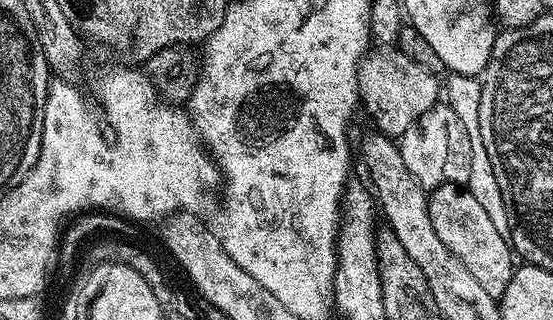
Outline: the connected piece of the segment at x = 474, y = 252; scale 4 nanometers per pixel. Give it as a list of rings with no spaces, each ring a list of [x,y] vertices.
[[[444,184],[429,191],[426,204],[428,216],[432,216],[432,228],[436,228],[436,236],[444,240],[444,248],[448,248],[448,252],[455,254],[460,264],[472,272],[473,278],[483,286],[484,292],[488,292],[488,296],[502,299],[504,288],[508,288],[508,280],[512,280],[514,275],[516,262],[508,239],[496,232],[492,219],[476,201],[476,196],[472,196],[465,185]]]

